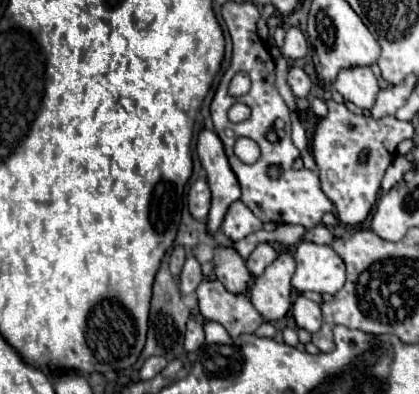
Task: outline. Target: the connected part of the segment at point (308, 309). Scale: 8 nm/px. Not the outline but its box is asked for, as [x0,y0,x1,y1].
[293,295,321,333]

